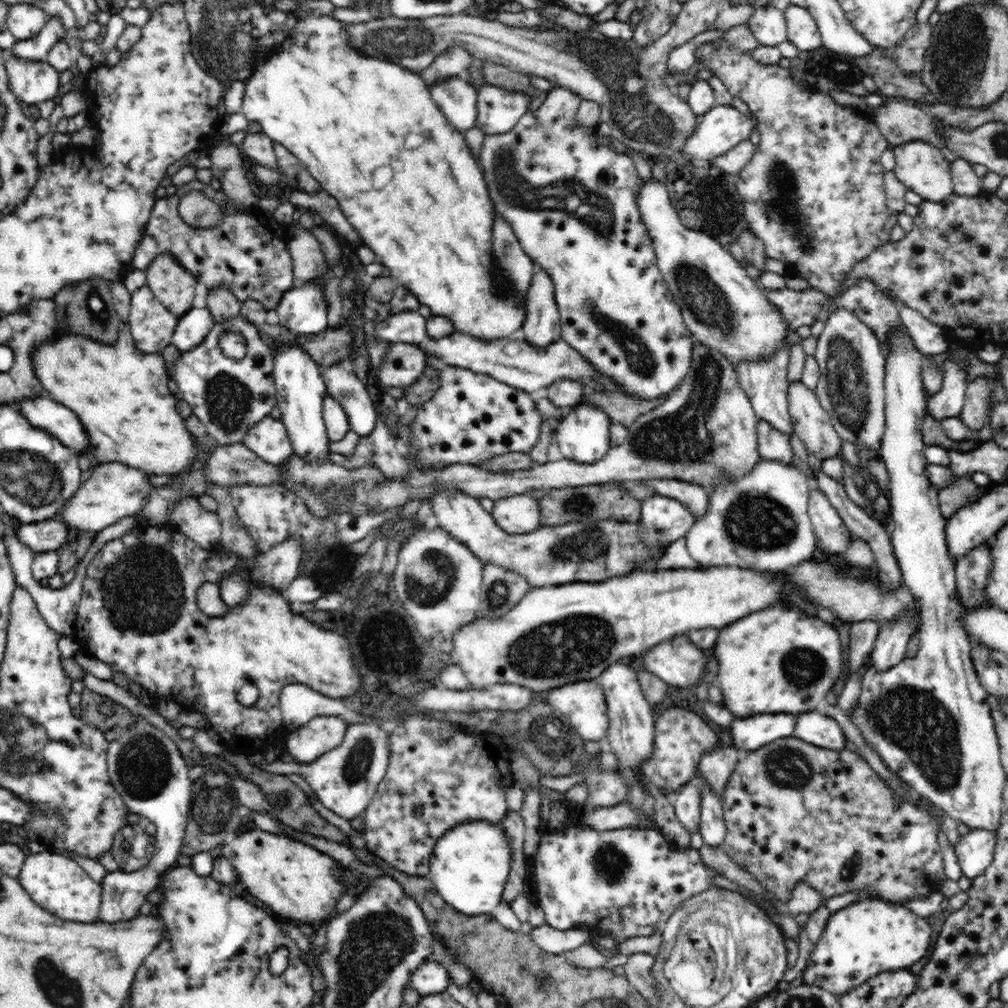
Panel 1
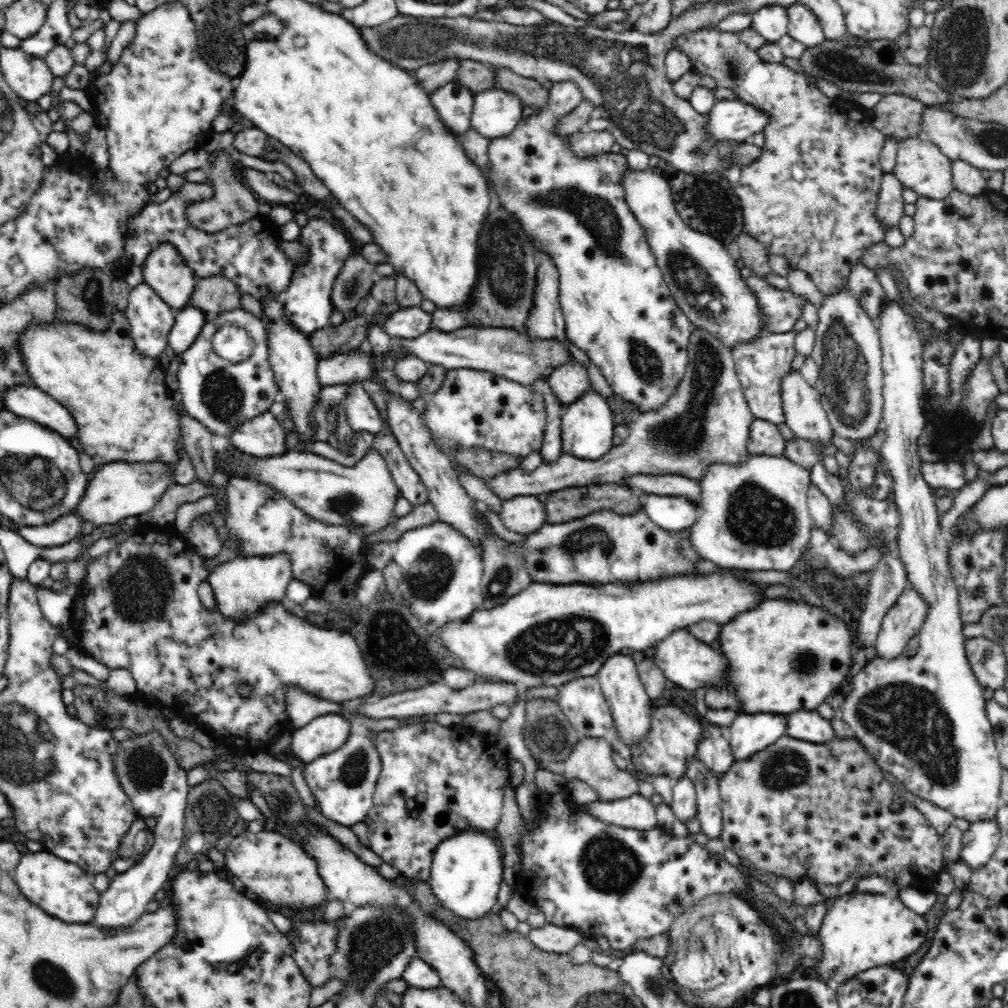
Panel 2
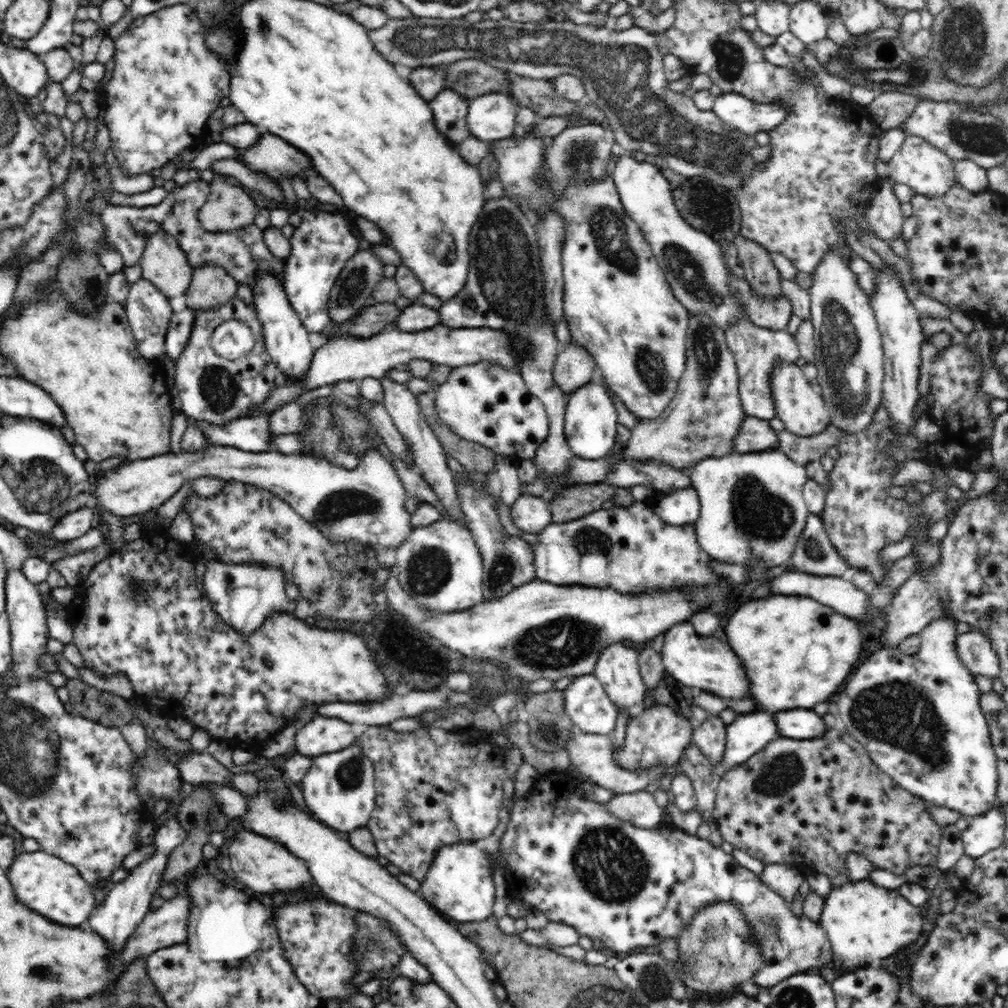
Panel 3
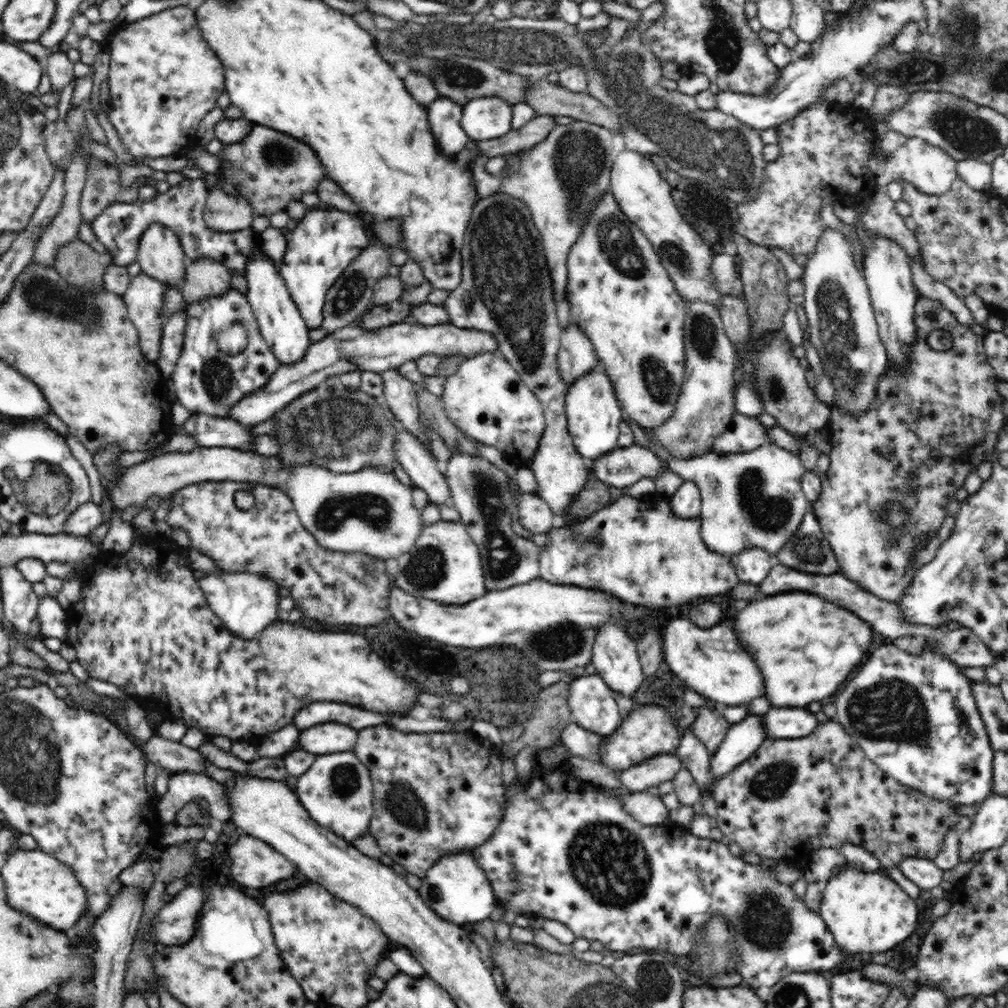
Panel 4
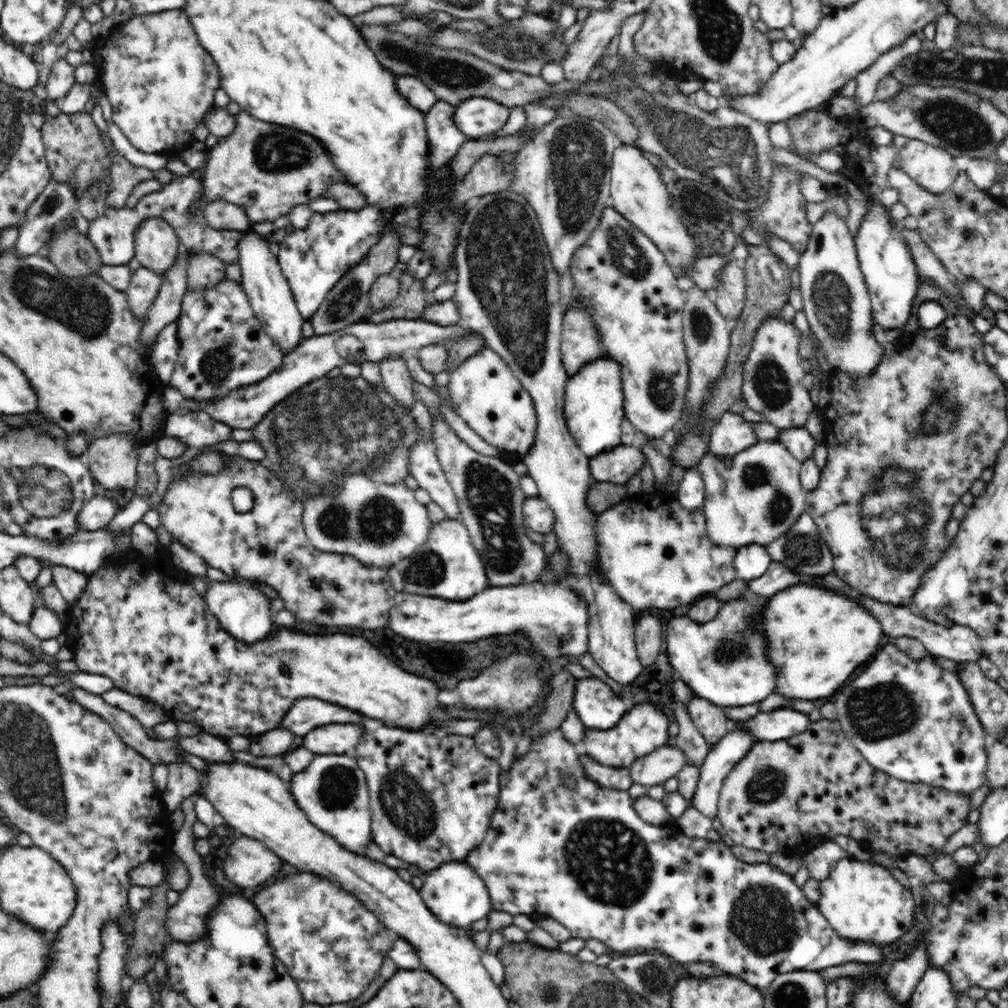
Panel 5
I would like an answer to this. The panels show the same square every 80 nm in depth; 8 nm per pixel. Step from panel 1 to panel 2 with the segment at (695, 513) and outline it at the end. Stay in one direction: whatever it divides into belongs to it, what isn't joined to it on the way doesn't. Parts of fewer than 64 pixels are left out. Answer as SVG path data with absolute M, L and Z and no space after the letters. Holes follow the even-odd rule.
M636 474L626 476L623 484L636 492L662 496L683 496L695 504L700 504L700 485L692 478L679 474Z

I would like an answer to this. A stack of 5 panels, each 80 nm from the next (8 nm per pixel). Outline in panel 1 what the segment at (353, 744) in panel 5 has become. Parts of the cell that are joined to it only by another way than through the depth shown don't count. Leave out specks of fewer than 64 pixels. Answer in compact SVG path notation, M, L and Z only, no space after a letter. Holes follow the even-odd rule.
M316 716L310 722L304 724L302 728L298 727L296 730L287 733L284 739L285 746L288 748L290 755L296 759L296 762L300 764L312 763L326 752L343 744L344 733L348 726L349 724L339 716Z

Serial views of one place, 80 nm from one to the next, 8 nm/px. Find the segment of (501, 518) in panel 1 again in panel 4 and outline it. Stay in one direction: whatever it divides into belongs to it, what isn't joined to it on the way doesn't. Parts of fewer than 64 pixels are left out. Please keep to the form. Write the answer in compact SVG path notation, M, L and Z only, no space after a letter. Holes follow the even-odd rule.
M522 493L517 504L517 519L532 534L544 534L558 521L549 504L538 494Z

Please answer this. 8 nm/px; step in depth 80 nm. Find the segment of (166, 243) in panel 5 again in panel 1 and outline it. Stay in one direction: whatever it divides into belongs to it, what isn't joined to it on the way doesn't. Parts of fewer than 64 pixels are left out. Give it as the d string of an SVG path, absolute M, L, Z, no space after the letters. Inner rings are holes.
M159 255L145 272L146 286L174 316L180 319L192 308L197 280L172 255Z

